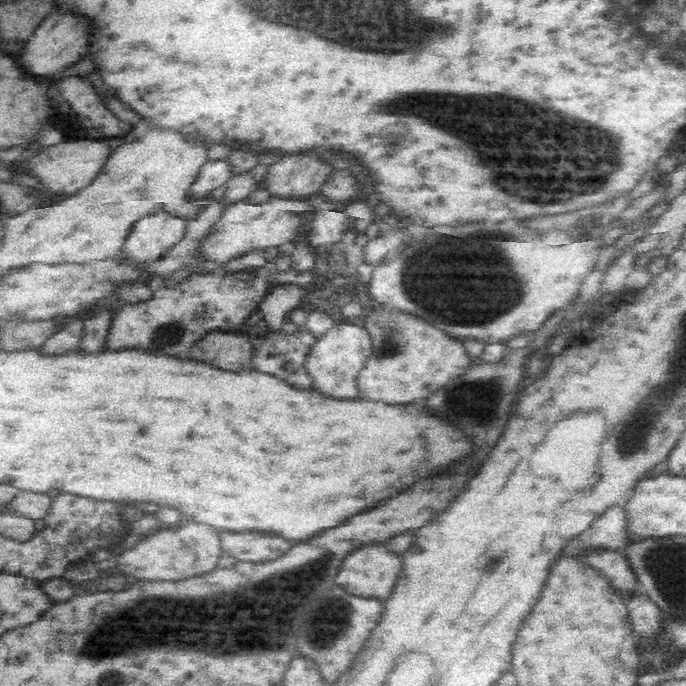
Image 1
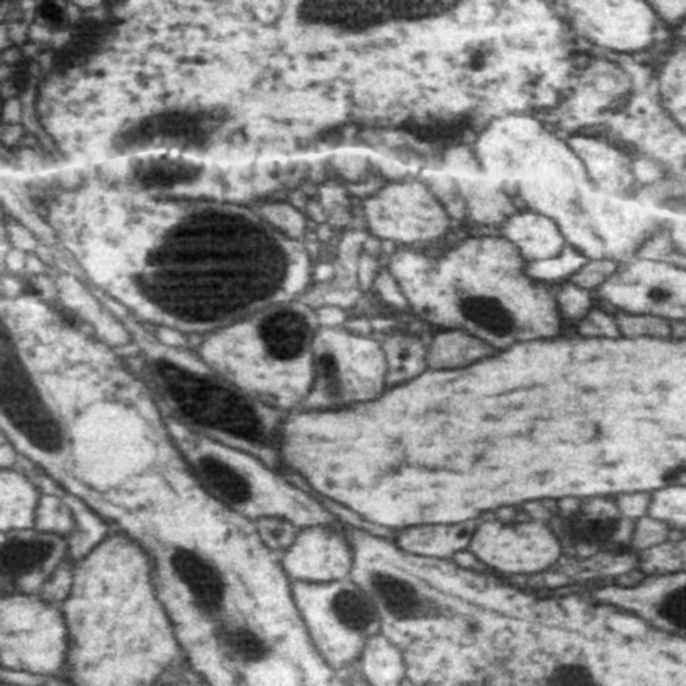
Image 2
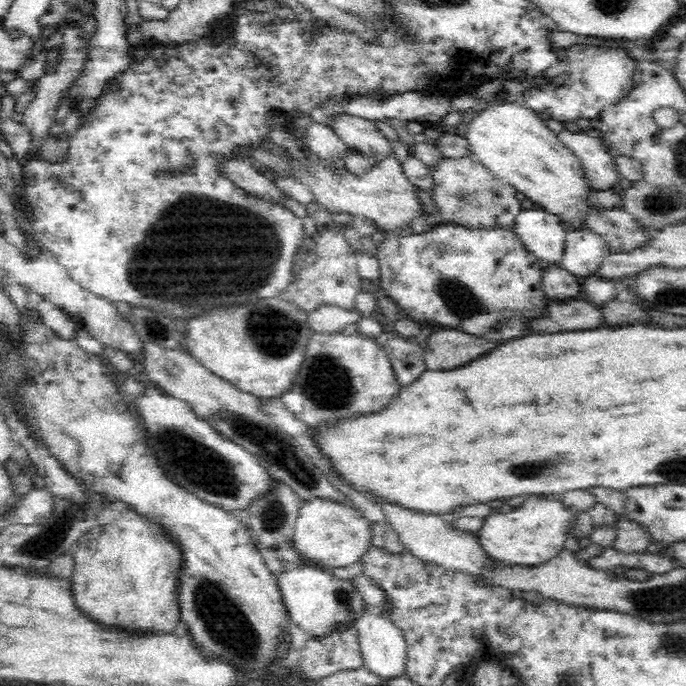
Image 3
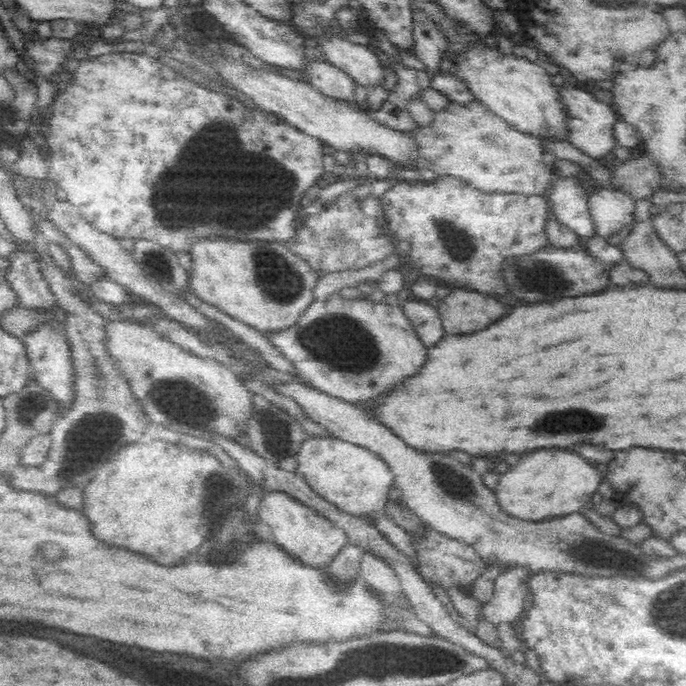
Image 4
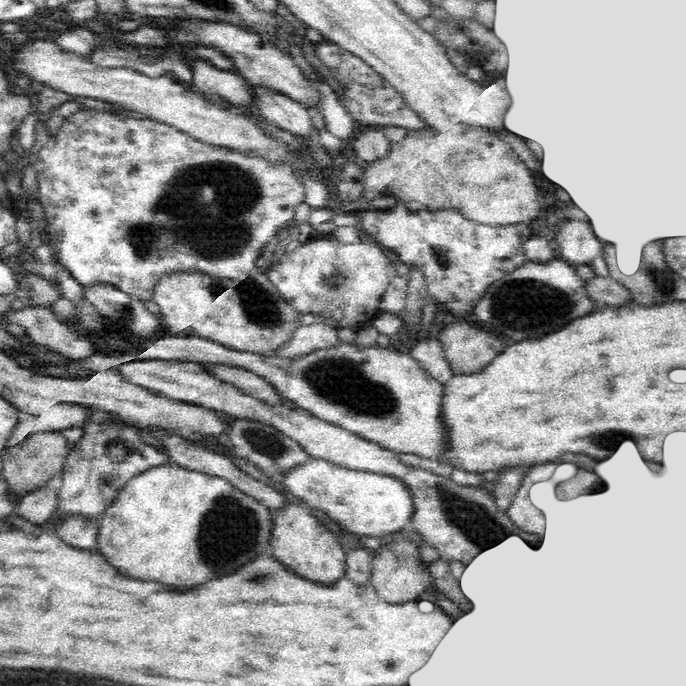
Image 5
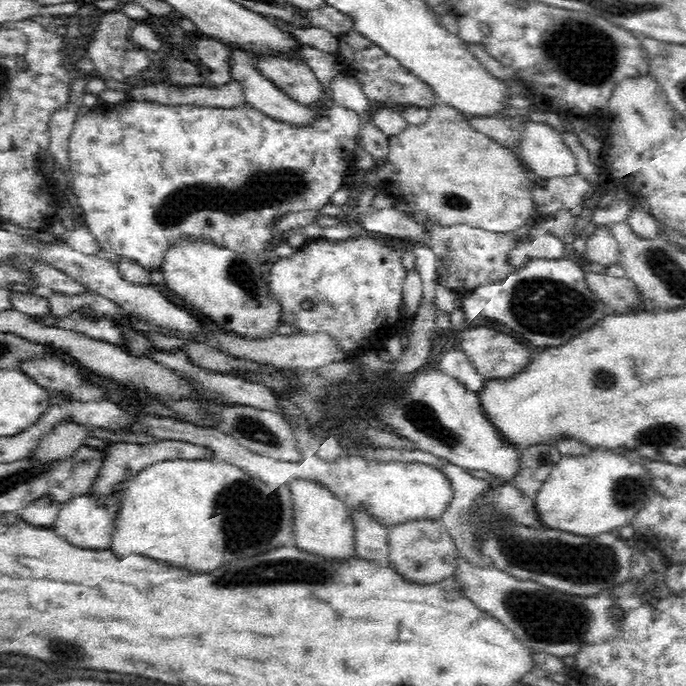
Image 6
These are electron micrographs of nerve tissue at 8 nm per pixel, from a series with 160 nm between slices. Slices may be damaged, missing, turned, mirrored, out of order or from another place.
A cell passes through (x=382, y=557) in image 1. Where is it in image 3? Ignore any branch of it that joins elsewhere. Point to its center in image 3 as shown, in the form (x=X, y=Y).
(x=327, y=534)

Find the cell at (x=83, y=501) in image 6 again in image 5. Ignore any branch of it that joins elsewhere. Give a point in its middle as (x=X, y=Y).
(x=78, y=533)

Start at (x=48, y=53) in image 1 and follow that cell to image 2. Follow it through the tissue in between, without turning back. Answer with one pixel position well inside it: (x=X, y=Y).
(x=616, y=18)

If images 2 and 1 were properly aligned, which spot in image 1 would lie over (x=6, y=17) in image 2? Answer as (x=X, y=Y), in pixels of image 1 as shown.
(x=685, y=17)

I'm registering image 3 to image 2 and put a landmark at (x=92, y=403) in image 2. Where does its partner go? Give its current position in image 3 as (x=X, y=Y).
(x=86, y=403)

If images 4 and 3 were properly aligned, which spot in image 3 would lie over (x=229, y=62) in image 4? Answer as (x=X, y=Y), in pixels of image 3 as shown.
(x=205, y=112)

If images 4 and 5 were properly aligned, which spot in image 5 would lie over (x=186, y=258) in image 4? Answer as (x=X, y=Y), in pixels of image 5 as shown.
(x=163, y=316)

